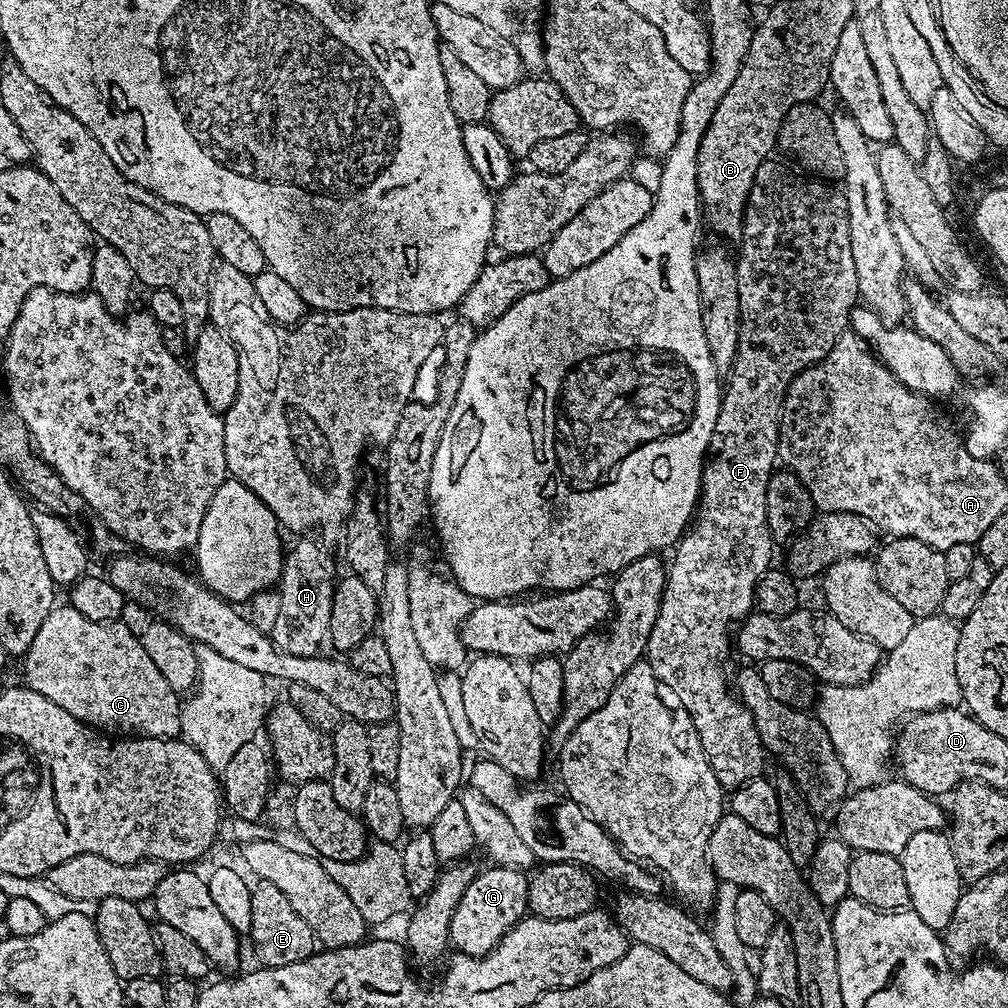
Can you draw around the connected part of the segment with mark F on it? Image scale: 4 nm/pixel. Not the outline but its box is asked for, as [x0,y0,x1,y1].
[646,158,861,790]

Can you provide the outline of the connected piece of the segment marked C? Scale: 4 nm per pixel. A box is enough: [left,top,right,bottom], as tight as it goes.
[22,606,182,738]

